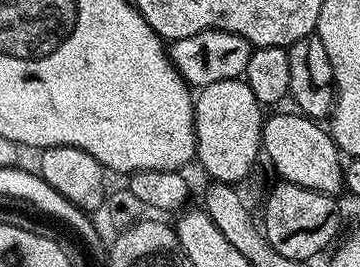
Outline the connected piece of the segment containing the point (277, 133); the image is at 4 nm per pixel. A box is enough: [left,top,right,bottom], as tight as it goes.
[262,111,344,194]

